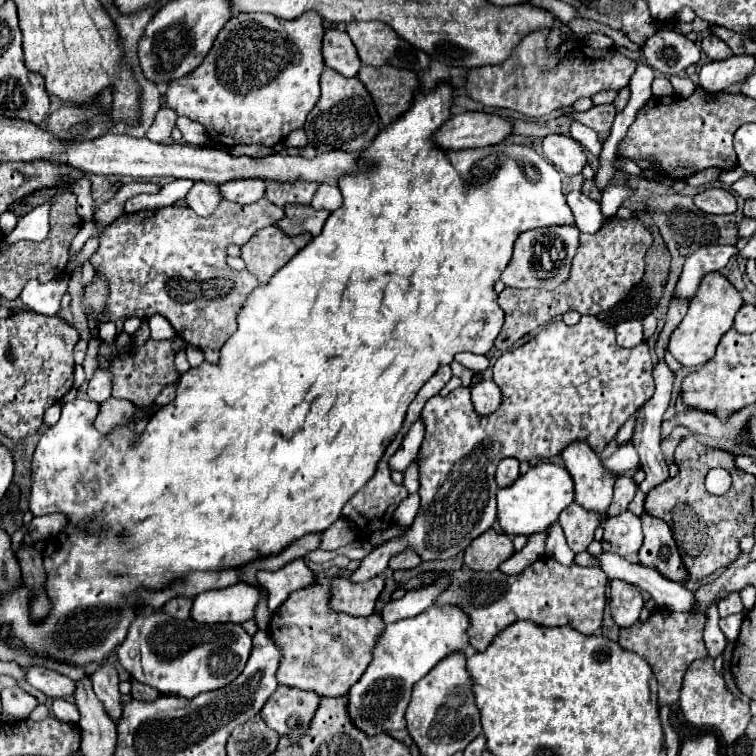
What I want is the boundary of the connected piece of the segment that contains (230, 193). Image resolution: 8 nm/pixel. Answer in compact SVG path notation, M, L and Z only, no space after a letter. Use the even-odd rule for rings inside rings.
M260 178L232 180L220 186L222 196L238 204L252 204L254 200L260 200L264 196L264 190L266 190L266 182Z

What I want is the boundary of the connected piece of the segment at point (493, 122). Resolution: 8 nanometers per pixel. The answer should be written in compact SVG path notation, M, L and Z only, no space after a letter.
M462 112L444 124L434 142L440 148L478 148L498 144L512 134L512 122L494 112Z

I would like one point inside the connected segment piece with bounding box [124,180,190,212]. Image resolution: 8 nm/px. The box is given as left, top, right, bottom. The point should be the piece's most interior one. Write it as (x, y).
(171, 191)

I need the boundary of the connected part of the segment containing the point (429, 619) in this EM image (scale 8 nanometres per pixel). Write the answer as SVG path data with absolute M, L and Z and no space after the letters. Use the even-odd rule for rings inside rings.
M436 608L406 618L394 624L388 624L384 632L376 638L372 662L362 674L362 678L350 688L348 698L348 716L368 736L382 732L404 730L406 720L404 712L410 702L412 686L424 678L444 656L454 650L466 650L468 642L468 616L460 608Z

